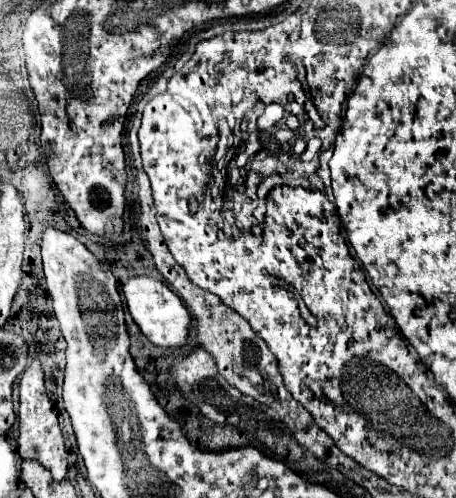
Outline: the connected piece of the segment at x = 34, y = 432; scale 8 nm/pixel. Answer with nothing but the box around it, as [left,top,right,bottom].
[18,362,66,482]

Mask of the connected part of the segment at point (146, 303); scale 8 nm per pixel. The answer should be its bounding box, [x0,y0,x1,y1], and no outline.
[124,276,192,352]

